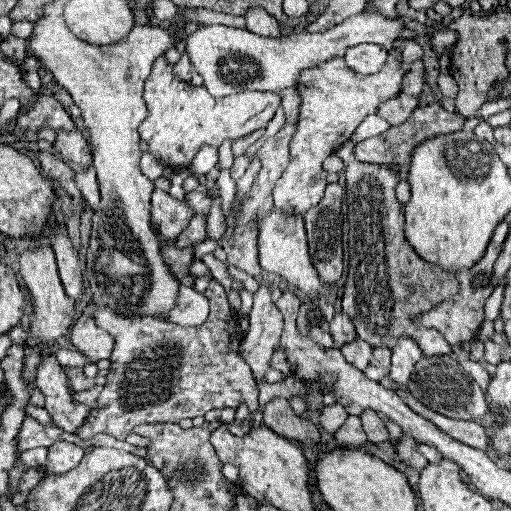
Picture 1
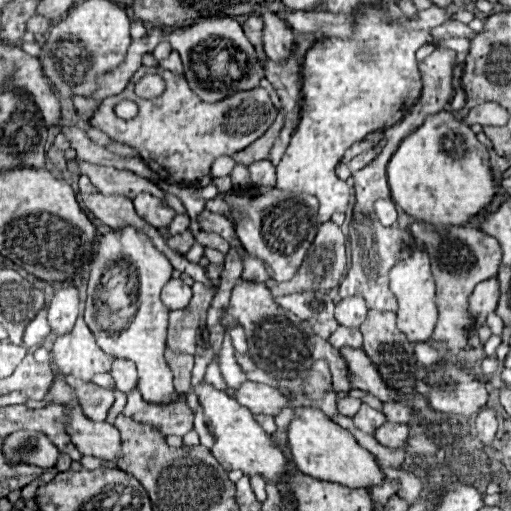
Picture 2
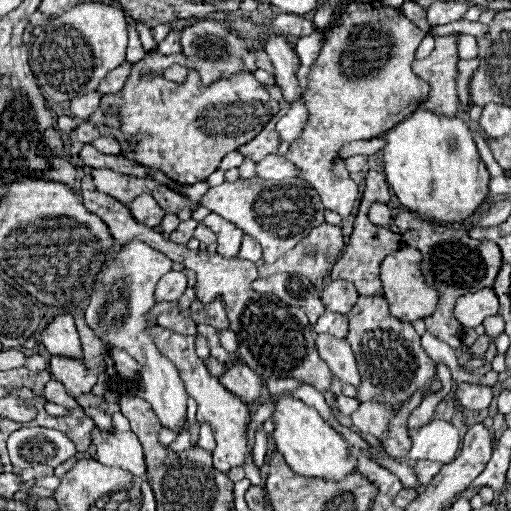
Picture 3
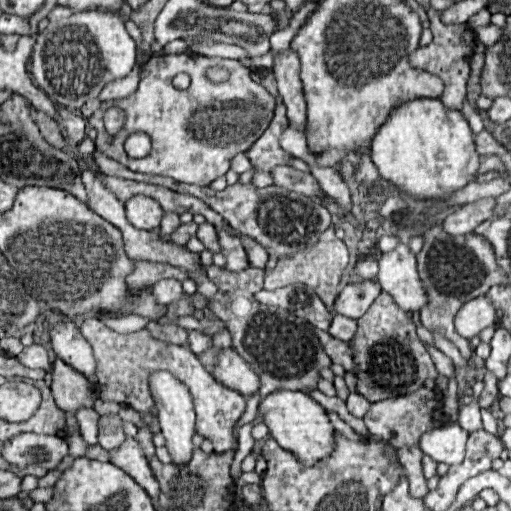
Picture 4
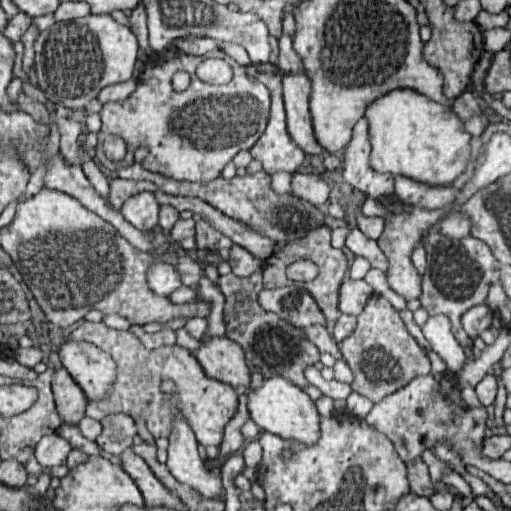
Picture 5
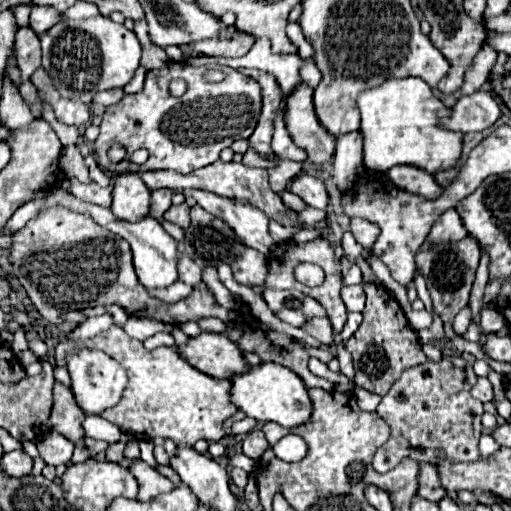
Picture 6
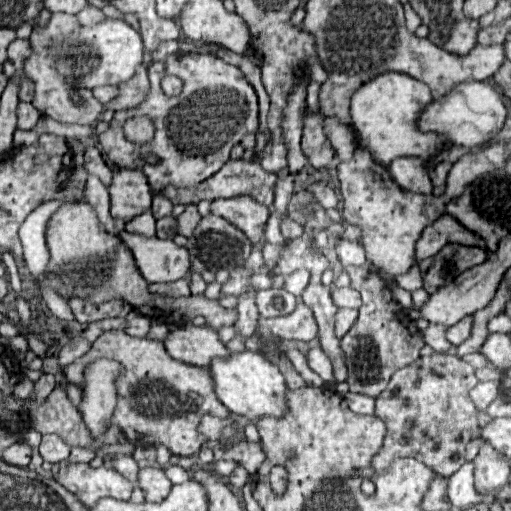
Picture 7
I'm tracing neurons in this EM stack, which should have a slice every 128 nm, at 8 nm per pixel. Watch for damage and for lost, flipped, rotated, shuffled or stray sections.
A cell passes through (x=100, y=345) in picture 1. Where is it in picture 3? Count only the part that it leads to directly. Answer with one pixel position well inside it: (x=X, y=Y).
(x=79, y=382)

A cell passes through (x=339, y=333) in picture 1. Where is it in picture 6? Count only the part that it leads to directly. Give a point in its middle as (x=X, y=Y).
(x=354, y=296)

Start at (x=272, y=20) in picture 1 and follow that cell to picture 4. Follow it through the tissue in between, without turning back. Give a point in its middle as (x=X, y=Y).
(x=286, y=70)

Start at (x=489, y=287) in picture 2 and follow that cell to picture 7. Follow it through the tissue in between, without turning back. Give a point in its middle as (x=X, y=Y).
(x=460, y=333)

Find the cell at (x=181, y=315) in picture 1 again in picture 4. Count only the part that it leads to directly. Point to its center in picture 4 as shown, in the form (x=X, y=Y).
(x=166, y=291)

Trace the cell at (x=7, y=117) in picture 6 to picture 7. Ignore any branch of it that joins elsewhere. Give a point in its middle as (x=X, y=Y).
(x=28, y=117)

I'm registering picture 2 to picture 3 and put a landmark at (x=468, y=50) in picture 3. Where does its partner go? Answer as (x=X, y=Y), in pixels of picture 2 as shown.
(x=469, y=53)

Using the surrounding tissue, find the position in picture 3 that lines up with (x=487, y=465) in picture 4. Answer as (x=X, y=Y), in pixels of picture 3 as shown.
(x=481, y=466)

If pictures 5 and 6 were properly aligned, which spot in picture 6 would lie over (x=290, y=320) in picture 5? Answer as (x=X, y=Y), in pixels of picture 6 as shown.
(x=302, y=320)

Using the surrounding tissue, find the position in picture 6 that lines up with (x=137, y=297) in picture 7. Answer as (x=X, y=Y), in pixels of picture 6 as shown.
(x=134, y=296)

